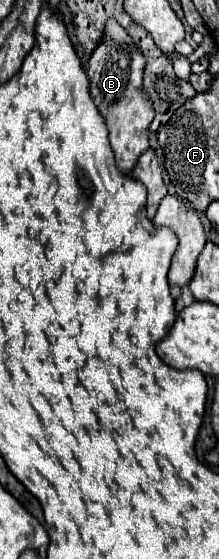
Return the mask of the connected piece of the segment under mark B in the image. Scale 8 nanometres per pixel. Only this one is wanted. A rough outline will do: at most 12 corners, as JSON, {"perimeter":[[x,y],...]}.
{"perimeter":[[114,21],[88,61],[116,167],[148,149],[144,57]]}

